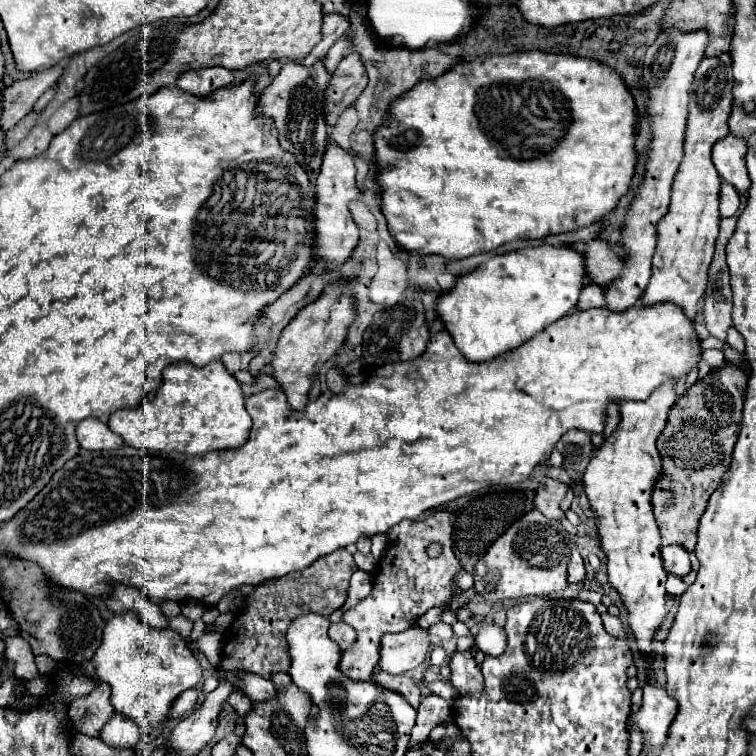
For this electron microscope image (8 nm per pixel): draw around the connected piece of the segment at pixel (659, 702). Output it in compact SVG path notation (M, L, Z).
M647 684L643 688L643 704L637 712L631 714L629 722L641 732L643 748L659 748L663 746L669 724L677 714L677 702L667 696L665 688L655 688Z

